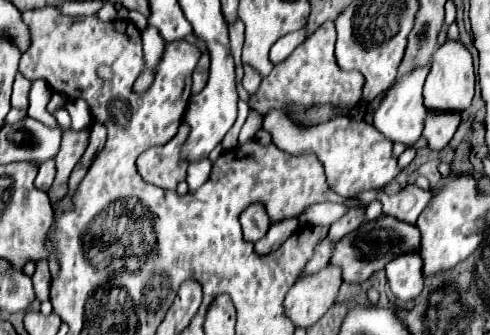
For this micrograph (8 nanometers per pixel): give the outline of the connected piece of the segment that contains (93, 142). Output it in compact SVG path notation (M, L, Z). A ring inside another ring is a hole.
M94 122L92 132L90 132L90 144L88 144L88 148L86 148L84 156L82 156L82 164L84 166L92 164L96 152L100 152L102 146L104 146L104 140L106 140L106 128L102 128L100 122Z

